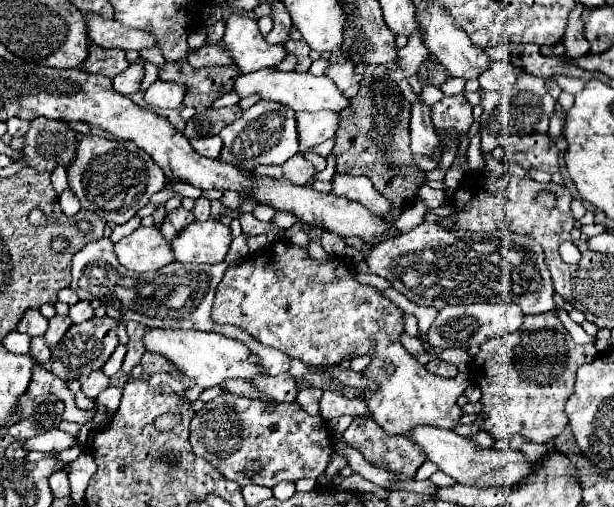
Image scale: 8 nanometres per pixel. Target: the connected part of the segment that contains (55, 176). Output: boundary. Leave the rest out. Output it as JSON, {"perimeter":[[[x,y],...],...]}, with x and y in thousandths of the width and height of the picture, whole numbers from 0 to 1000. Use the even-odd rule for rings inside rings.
{"perimeter":[[[94,327],[94,331],[85,339],[85,363],[93,391],[98,391],[101,379],[111,369],[109,339],[101,327]]]}

